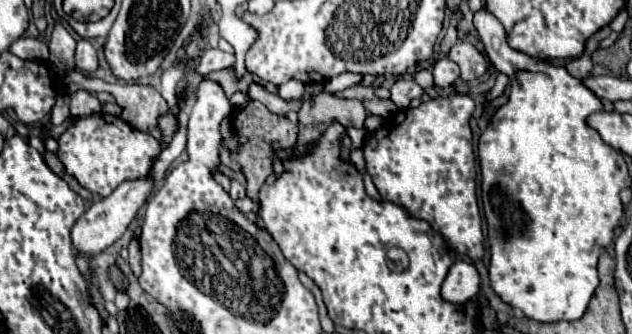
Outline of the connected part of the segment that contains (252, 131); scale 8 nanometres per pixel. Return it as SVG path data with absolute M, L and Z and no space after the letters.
M251 100L245 110L235 110L231 114L231 122L233 122L235 132L247 138L247 144L243 144L241 150L233 154L233 158L239 162L247 178L247 196L253 200L259 200L259 188L271 176L271 170L275 166L275 152L287 150L295 144L297 124L291 124L289 118L279 118L271 114L261 102L255 102L255 100Z

